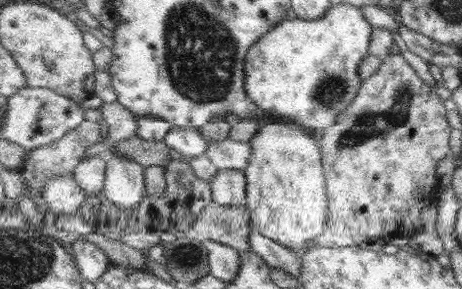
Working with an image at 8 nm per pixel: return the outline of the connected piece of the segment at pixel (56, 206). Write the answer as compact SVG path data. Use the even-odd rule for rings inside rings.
M55 176L45 186L40 194L47 202L47 206L56 216L67 216L78 213L82 204L89 196L78 181L68 176Z

